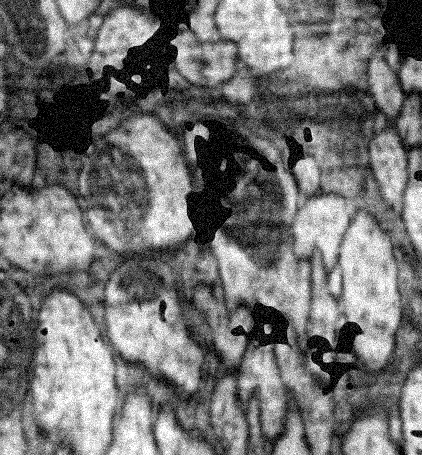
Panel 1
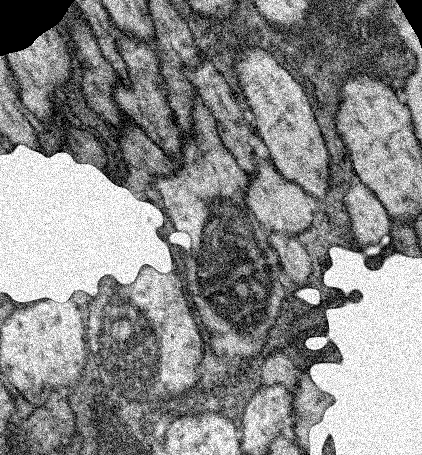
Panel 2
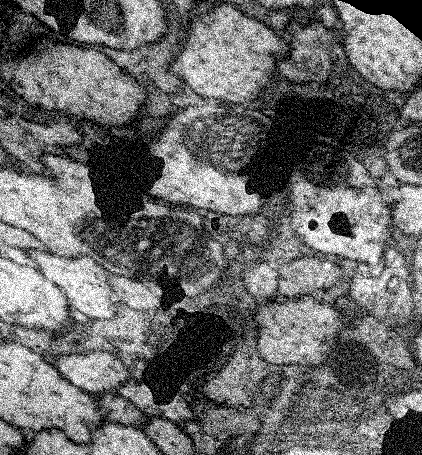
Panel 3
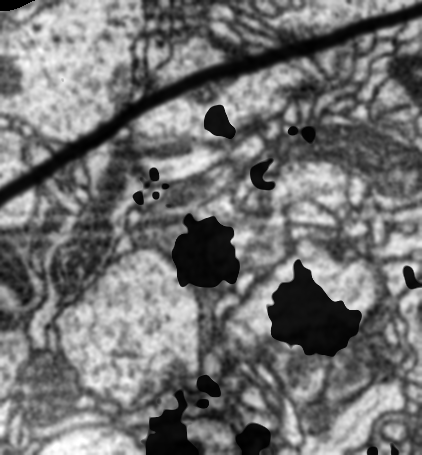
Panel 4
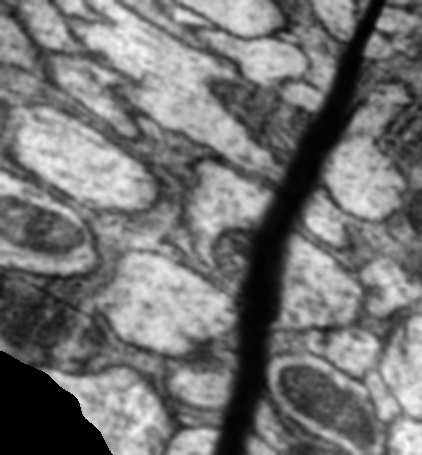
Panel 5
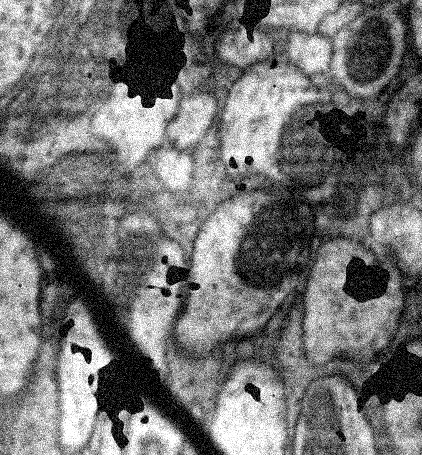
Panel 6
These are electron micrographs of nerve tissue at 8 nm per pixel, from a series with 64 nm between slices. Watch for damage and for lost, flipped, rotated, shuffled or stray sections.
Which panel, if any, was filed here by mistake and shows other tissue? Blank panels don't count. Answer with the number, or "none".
4

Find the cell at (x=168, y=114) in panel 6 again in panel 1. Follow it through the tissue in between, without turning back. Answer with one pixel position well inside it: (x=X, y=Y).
(x=248, y=12)

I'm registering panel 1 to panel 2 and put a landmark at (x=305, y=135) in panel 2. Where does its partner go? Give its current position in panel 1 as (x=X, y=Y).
(x=379, y=288)

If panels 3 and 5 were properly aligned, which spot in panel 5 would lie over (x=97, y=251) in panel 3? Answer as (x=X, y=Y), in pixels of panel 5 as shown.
(x=265, y=97)

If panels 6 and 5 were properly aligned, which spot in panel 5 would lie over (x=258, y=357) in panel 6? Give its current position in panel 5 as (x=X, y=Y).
(x=140, y=199)

